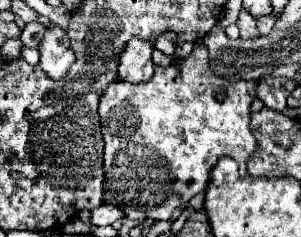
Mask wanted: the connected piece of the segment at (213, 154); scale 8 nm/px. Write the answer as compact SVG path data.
M196 45L192 55L178 61L178 65L170 65L170 67L154 67L154 77L142 85L126 85L124 81L114 81L108 85L106 93L100 97L100 123L102 123L102 137L104 137L104 203L108 205L116 205L124 211L124 215L132 221L146 221L146 219L154 219L154 221L166 221L172 217L172 213L186 205L196 193L206 191L206 185L210 183L210 173L216 167L218 159L222 155L230 155L234 157L234 161L238 161L240 165L240 175L246 177L246 159L254 153L256 141L254 135L250 133L250 103L256 95L256 81L222 81L220 77L216 77L210 67L208 67L208 51L204 45Z

